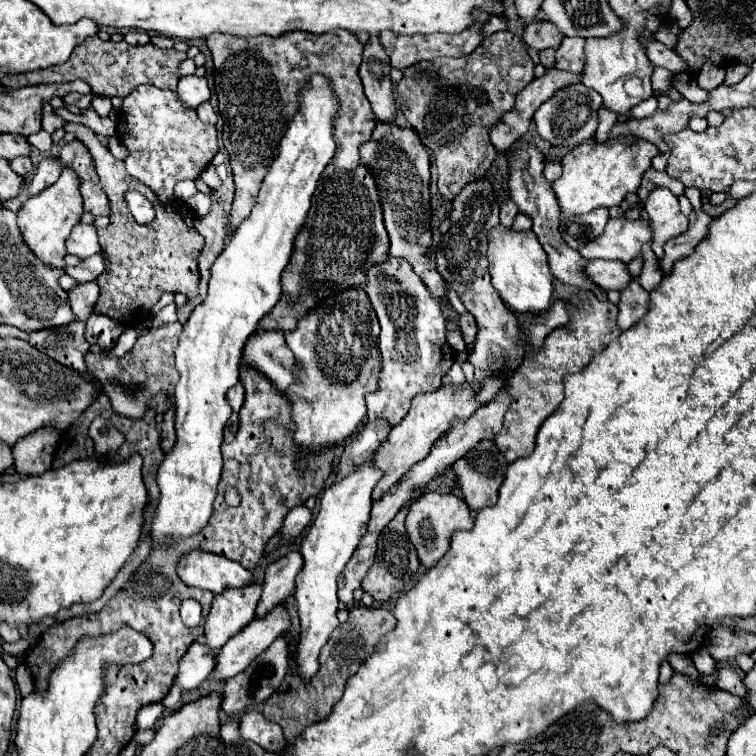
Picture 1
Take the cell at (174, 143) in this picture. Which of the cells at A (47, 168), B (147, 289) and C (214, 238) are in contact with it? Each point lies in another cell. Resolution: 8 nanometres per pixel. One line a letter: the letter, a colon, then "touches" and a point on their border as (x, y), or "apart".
A: apart
B: touches (145, 184)
C: apart

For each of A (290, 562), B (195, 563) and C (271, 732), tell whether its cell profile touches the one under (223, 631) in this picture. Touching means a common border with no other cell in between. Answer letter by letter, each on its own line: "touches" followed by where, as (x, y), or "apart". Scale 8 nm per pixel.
A: touches (258, 600)
B: touches (233, 587)
C: apart

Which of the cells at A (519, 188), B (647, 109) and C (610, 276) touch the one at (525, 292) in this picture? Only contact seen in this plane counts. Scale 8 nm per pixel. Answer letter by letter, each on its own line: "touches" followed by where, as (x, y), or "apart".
A: touches (544, 251)
B: apart
C: apart

